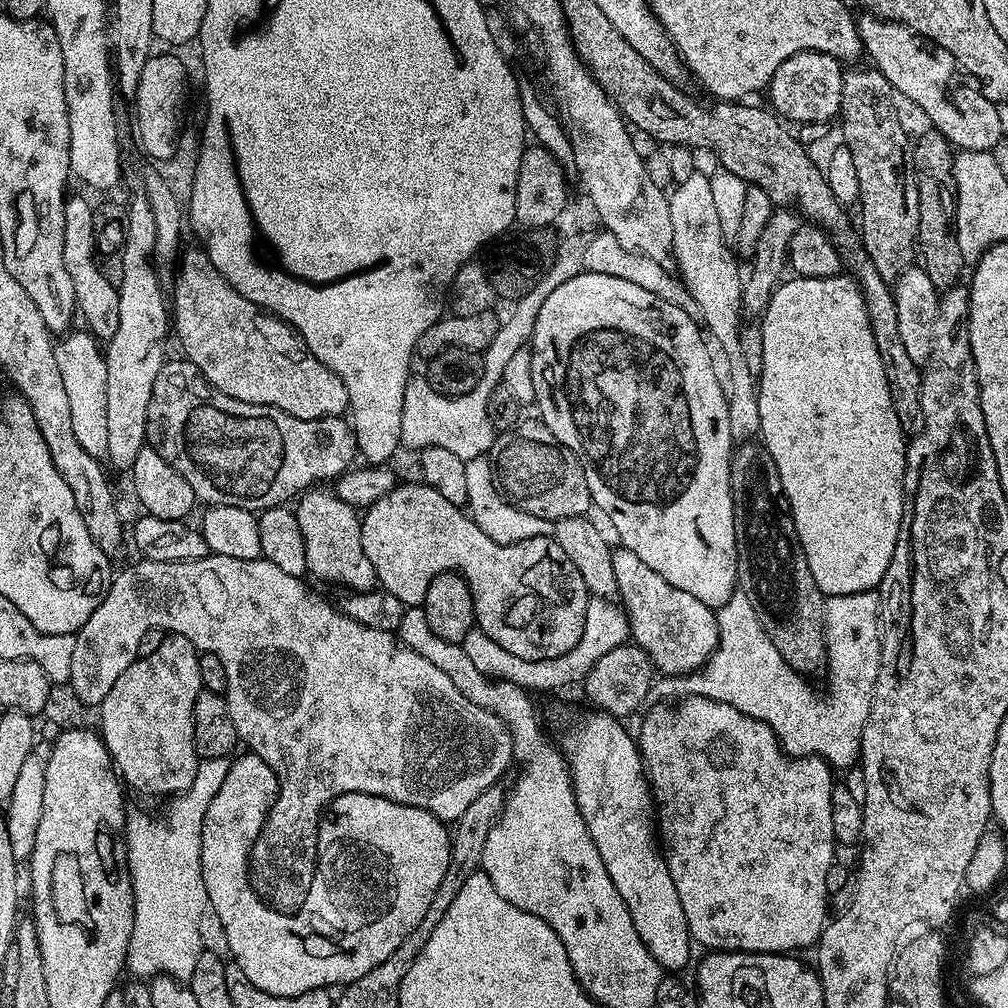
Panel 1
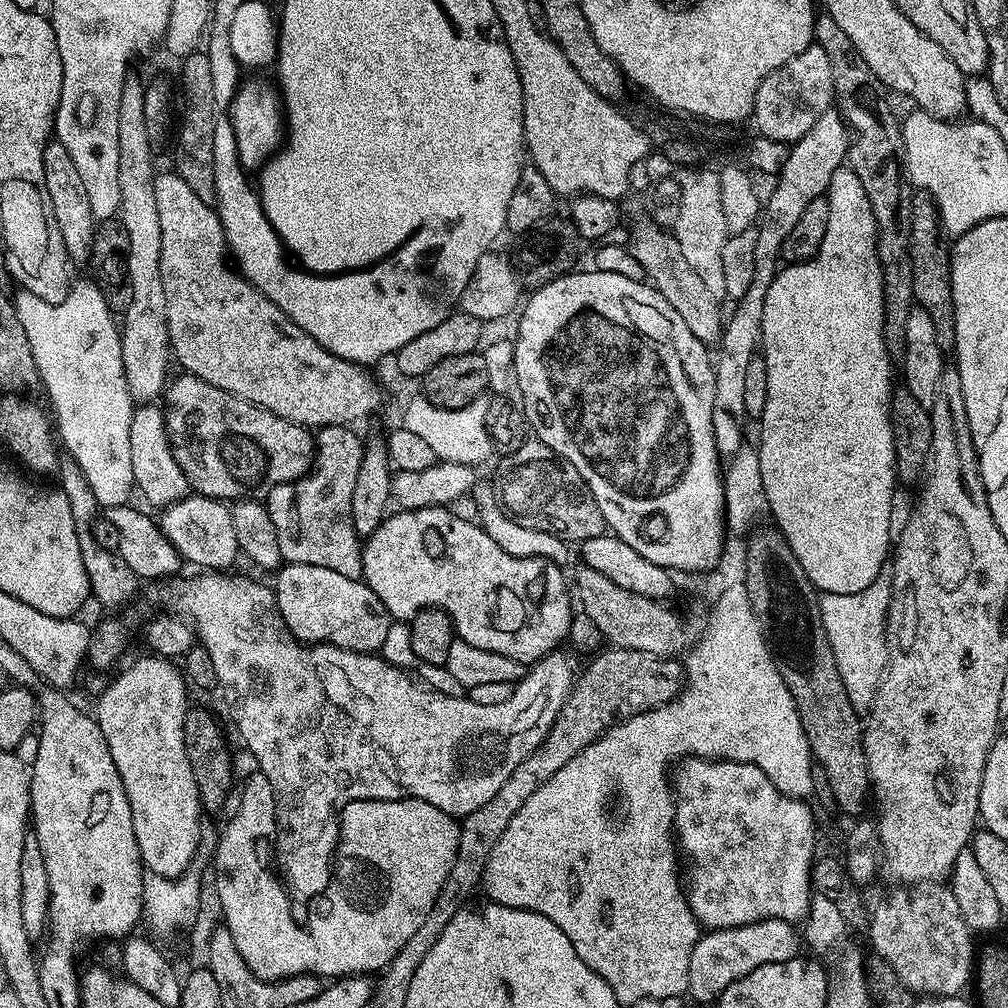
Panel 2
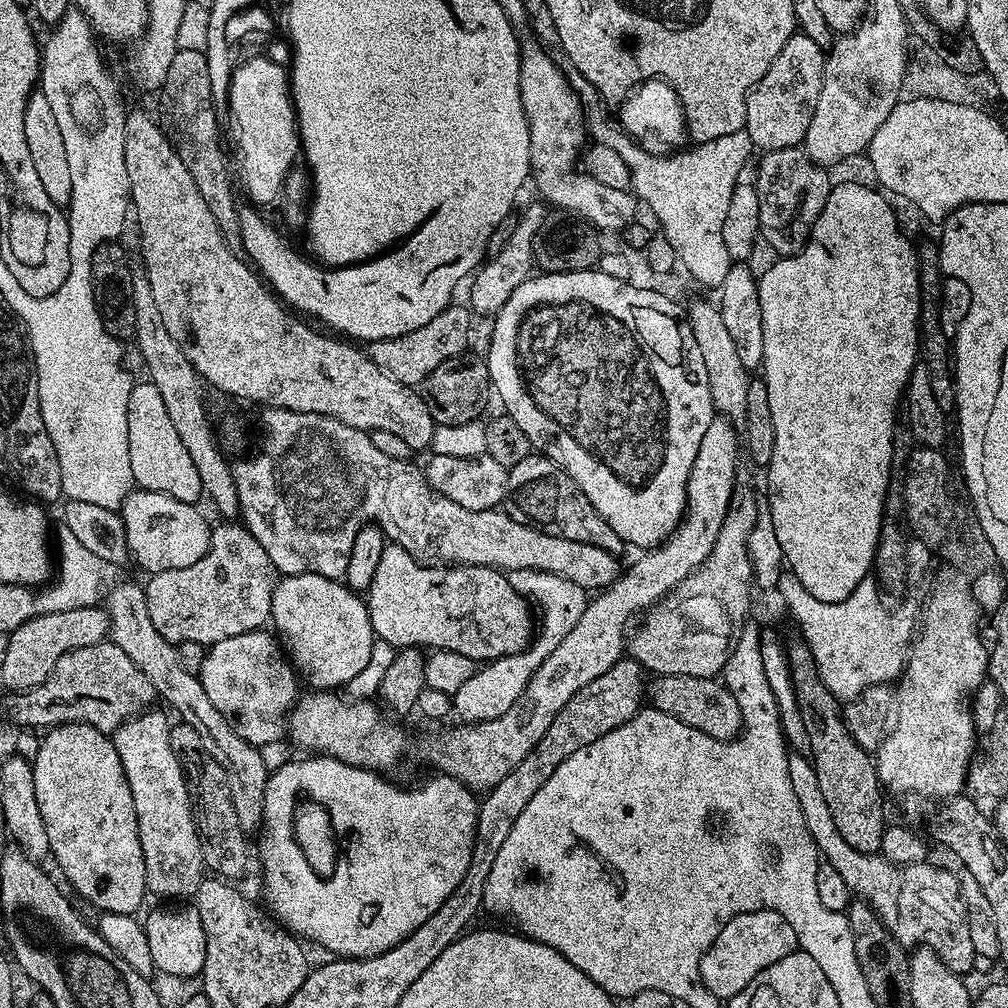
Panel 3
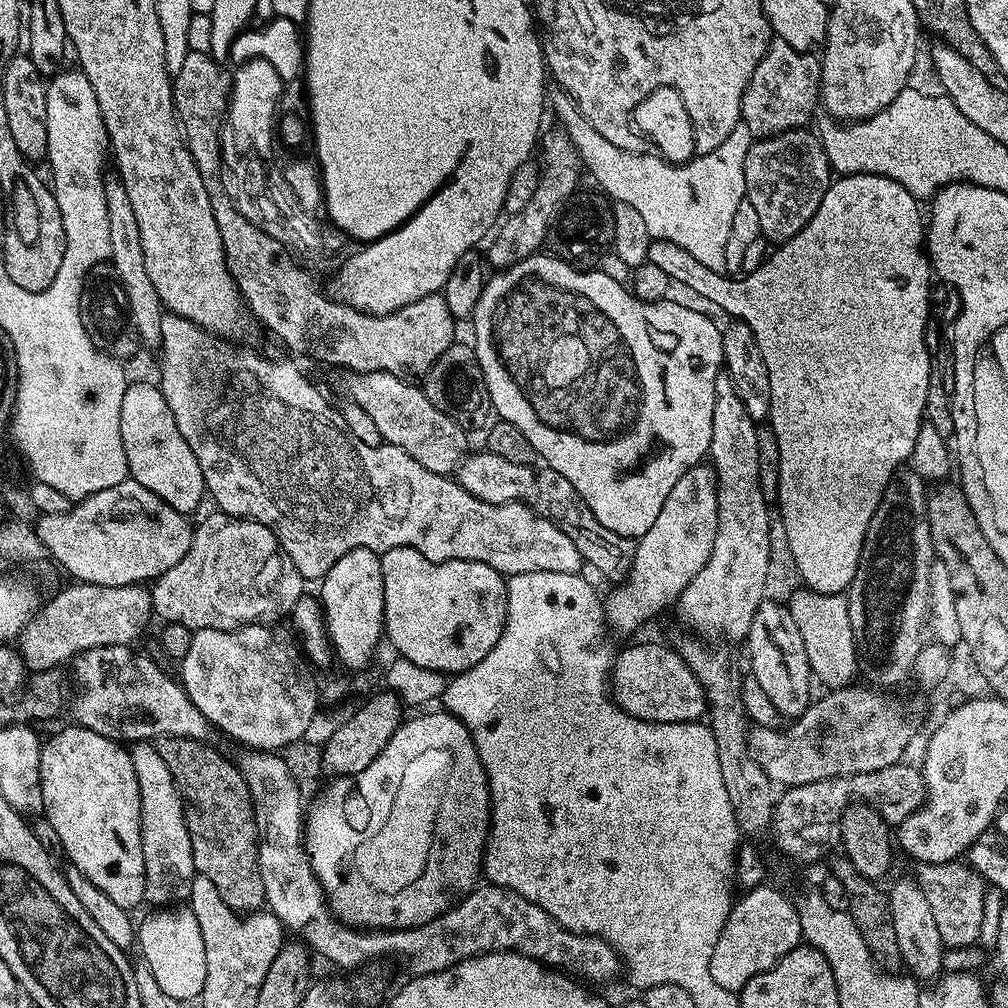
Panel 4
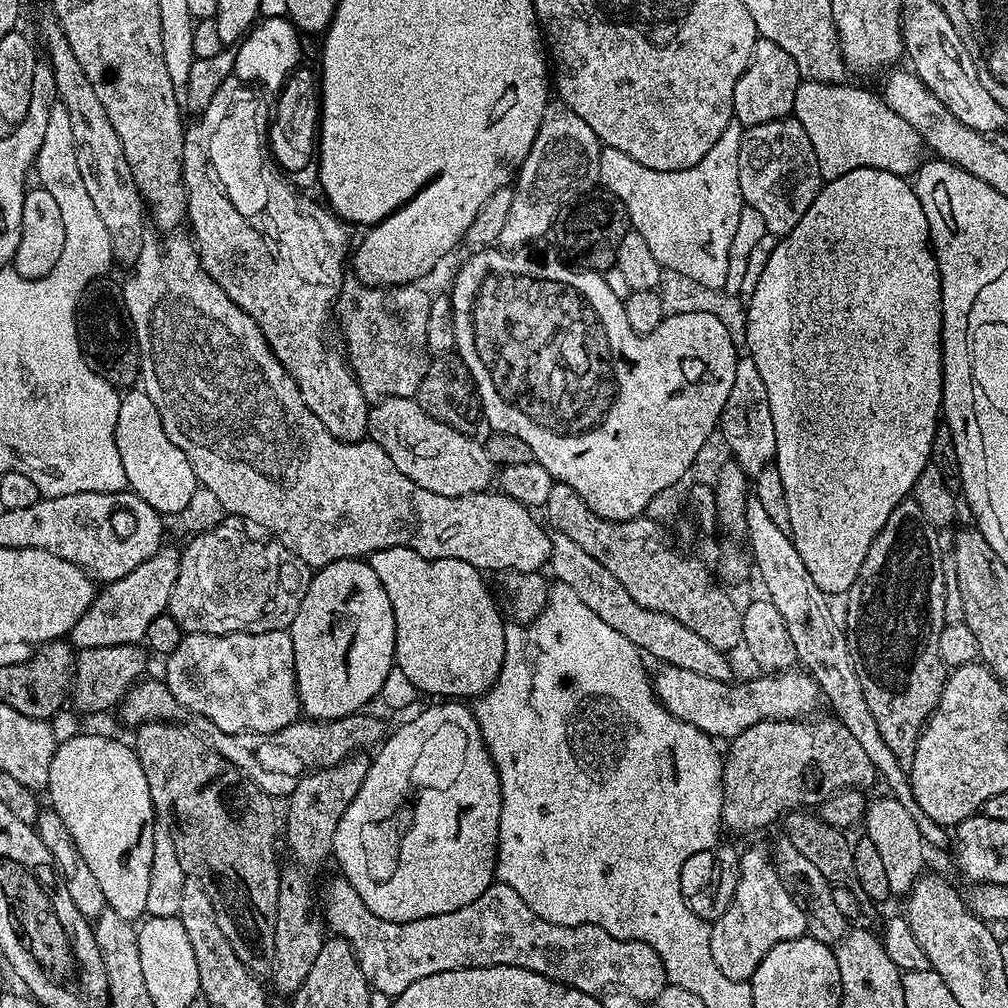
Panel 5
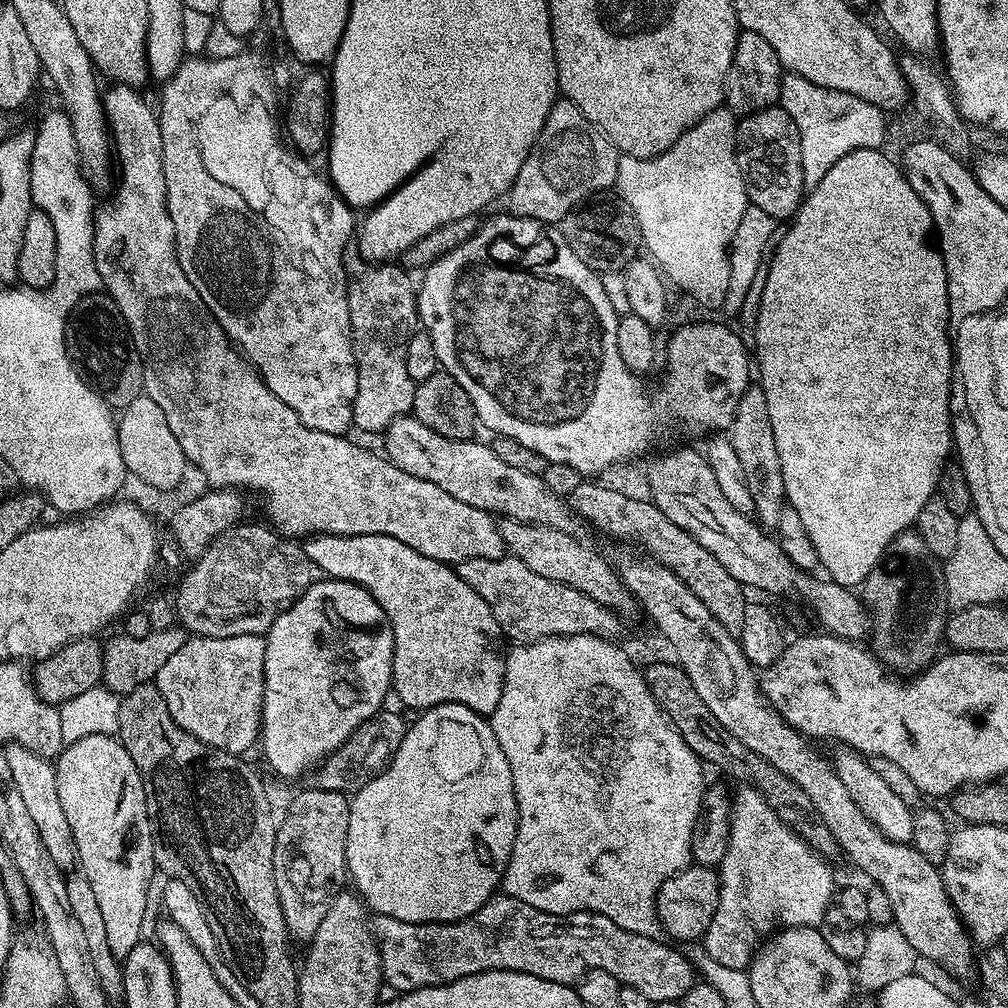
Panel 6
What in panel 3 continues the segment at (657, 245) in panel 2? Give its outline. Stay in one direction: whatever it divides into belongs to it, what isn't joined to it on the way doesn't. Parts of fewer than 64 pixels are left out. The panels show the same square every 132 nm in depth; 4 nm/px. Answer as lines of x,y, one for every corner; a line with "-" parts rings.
696,300
692,305
687,305
686,315
690,330
694,334
694,342
698,342
698,350
702,350
702,362
706,365
706,378
710,382
713,409
731,424
743,425
746,418
746,390
750,369
742,366
742,361
738,359
738,350
726,331
726,322
722,322
719,307
715,303
707,304
704,300

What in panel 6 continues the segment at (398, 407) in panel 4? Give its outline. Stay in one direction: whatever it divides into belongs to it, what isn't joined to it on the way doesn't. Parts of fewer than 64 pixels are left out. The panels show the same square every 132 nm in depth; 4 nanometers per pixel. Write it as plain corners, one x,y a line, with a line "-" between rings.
414,414
400,416
392,423
387,432
383,433
383,451
392,463
406,474
414,474
414,478
422,478
426,482
434,482
434,486
442,486
450,498
458,498
458,502
466,502
466,506
478,506
478,510
491,512
497,518
516,520
524,524
544,524
550,527
571,529
574,513
569,501
559,496
546,486
543,475
526,473
523,470
510,467
506,462
500,461
498,454
487,443
479,444
479,439
451,440
434,430
416,417

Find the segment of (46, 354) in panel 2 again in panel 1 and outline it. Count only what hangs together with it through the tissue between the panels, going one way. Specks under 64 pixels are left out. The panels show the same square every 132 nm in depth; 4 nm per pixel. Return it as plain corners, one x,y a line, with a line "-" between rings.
72,330
56,344
56,361
62,374
62,383
66,386
66,395
70,402
70,419
74,425
74,434
86,454
97,458
107,457
106,450
106,362
101,341
91,332

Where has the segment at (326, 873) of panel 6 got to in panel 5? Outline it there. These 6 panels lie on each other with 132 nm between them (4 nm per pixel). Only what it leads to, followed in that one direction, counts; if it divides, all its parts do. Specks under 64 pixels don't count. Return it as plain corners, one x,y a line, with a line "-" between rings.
357,754
348,756
340,764
335,764
329,768
323,768
317,772
312,772
309,776
303,776
298,782
298,786
294,789
291,796
287,797
286,804
288,804
288,852
292,855
292,860
296,863
296,868
285,867
282,872
282,879
280,882
280,889
278,890
278,914
274,922
274,958
272,959
272,969
270,977
276,983
276,988
281,992
285,998
291,997
302,986
302,982
306,982
306,974
310,974
310,966
314,966
314,958
318,958
318,950
322,950
326,939
326,925
321,909
318,907
318,888
312,885
312,872
316,872
323,866
327,860
332,856
332,843
334,842
334,830
338,830
338,822
342,818
342,814
346,810
346,806
350,806
350,802
354,802
354,798
358,794
358,790
362,790
362,782
366,778
366,774
372,765
372,756
368,754

